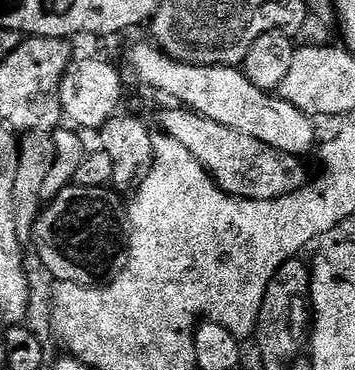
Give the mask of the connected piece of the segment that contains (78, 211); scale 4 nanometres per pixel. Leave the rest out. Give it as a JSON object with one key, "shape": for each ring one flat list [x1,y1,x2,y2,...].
{"shape":[[72,183,66,188,62,188,55,198,49,201,46,207,43,208,39,220,35,224,34,231,34,244,36,250,39,251,39,260,47,267,47,272,51,276,55,276,56,281,64,280,65,282,73,282,74,284,80,284,81,286,89,286,90,288,97,288,104,284,109,284,111,281,117,279,121,274,121,270,125,270,127,265,127,252,125,249,129,244,129,220,125,215,125,208,119,205,118,191,112,190,110,187,102,188,86,188,83,185]]}

